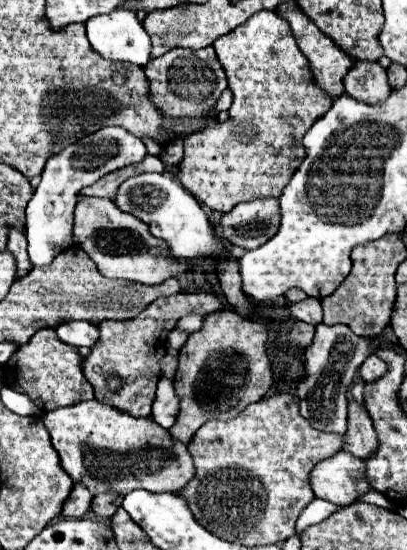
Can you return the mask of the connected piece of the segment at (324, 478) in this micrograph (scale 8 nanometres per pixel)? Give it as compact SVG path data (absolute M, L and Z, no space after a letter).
M345 451L317 463L309 473L309 481L315 497L335 505L351 505L359 495L371 489L365 479L363 459Z

